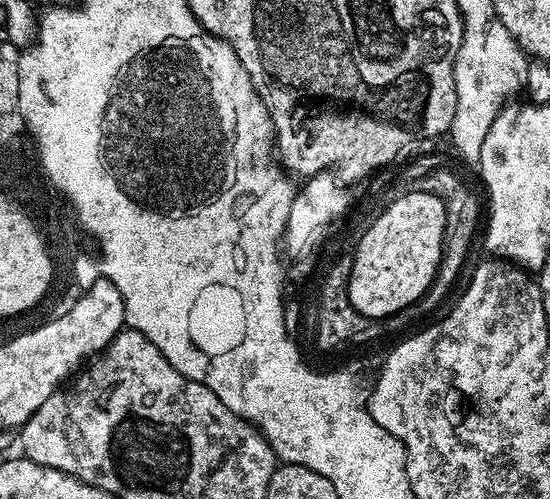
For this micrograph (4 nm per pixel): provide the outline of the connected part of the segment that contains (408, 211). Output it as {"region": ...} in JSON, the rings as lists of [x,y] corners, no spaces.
{"region":[[[409,193],[392,202],[367,230],[366,240],[356,240],[358,264],[352,266],[347,294],[361,315],[384,319],[415,304],[433,282],[442,262],[446,211],[440,198]]]}

